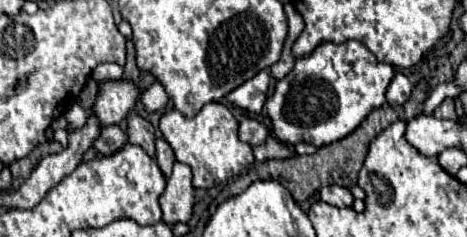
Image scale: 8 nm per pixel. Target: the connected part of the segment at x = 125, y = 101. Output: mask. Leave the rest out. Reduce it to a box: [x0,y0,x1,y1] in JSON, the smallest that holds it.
[93,80,141,126]

